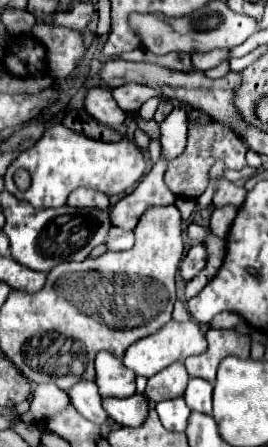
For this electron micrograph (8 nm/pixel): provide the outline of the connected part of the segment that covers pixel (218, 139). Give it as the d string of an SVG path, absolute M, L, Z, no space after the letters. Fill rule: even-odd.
M190 119L188 123L188 145L178 159L168 161L166 173L164 173L164 183L176 197L184 199L196 199L204 193L208 185L208 173L216 161L222 161L228 169L240 171L246 167L246 145L240 137L236 137L228 127L218 125L218 123L198 123Z

